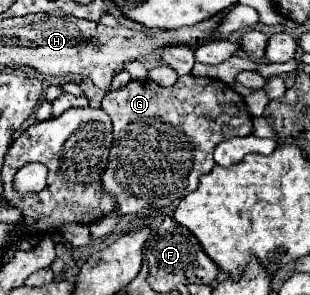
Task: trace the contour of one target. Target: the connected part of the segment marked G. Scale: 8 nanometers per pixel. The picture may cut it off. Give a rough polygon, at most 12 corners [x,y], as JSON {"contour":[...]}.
{"contour":[[131,81],[113,121],[103,189],[115,213],[197,189],[219,141],[251,135],[227,83]]}

